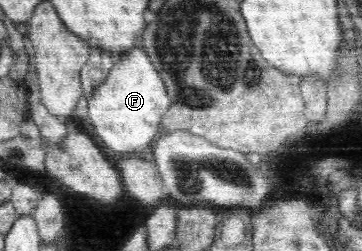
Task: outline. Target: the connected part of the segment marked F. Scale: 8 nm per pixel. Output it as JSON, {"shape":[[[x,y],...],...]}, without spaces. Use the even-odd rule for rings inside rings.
{"shape":[[[140,45],[132,47],[116,61],[108,76],[88,99],[88,118],[96,131],[96,139],[121,156],[148,155],[160,134],[162,116],[169,109],[171,98],[158,69]]]}

